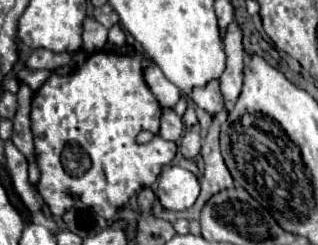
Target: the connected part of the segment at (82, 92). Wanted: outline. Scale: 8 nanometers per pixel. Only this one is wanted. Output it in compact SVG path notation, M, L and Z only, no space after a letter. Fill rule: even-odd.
M98 51L88 57L88 61L74 69L70 75L52 75L32 99L32 135L34 149L38 155L40 181L36 191L48 203L54 217L62 217L78 197L84 205L92 207L104 219L112 219L116 211L128 203L128 199L142 187L150 187L164 165L172 163L176 157L176 143L166 141L158 135L160 129L160 105L144 81L144 67L148 59L144 53L118 55L108 51ZM140 131L150 131L154 137L140 145L136 141Z

